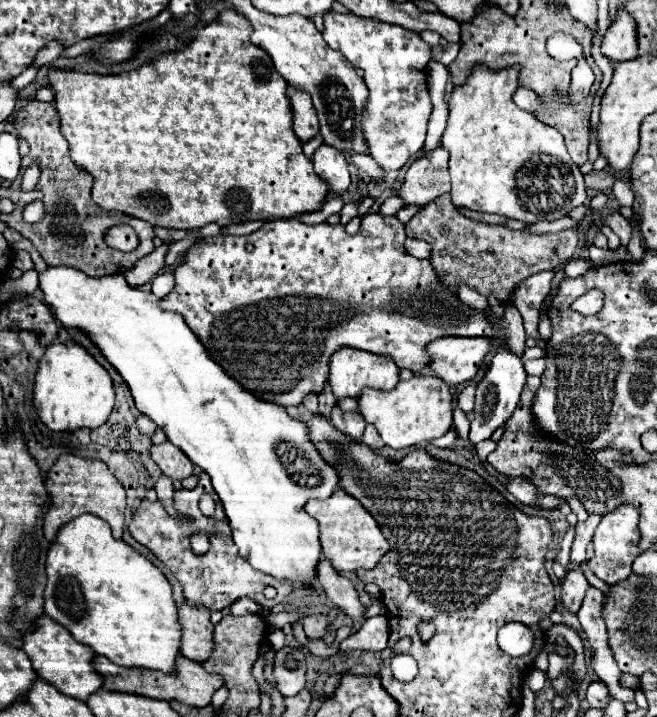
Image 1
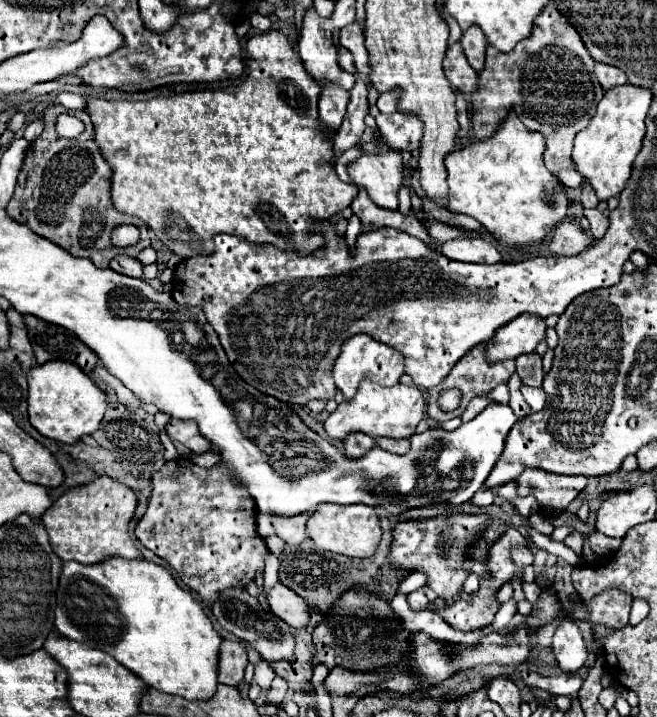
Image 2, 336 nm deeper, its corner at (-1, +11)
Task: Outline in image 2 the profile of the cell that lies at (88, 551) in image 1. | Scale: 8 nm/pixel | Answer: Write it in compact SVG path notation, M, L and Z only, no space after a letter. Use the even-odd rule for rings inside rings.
M108 557L94 565L82 565L78 561L64 563L60 573L60 585L56 593L56 629L60 635L86 643L88 647L102 649L118 663L136 673L146 685L180 695L184 699L210 699L216 691L216 663L220 651L220 635L214 631L210 619L202 607L186 593L172 573L148 559L122 559Z

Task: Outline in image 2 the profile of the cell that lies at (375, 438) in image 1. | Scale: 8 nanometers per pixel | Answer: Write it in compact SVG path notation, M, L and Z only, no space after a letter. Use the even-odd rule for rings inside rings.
M380 437L380 439L374 439L374 441L376 441L376 445L380 449L386 449L386 451L398 453L398 455L404 455L410 449L410 441L408 439L384 439L384 437Z

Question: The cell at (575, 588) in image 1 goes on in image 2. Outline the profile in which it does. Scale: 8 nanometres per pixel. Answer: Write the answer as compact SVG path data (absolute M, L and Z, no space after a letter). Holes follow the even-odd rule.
M564 619L558 625L554 639L552 639L552 649L554 649L558 665L564 671L580 669L586 663L586 657L588 657L588 649L582 641L582 633L576 627L576 623L570 621L570 619Z

